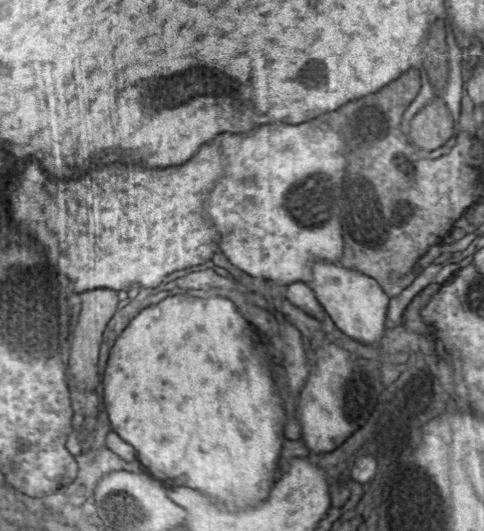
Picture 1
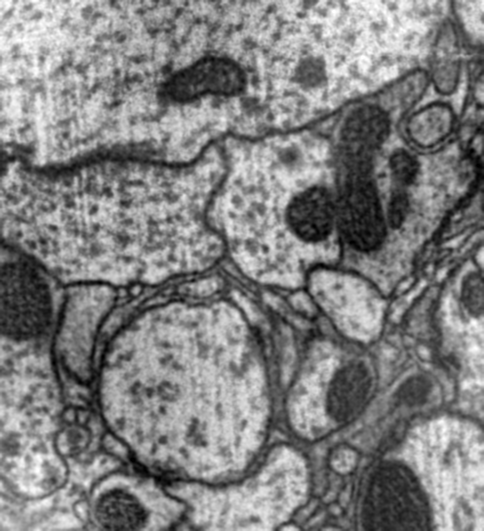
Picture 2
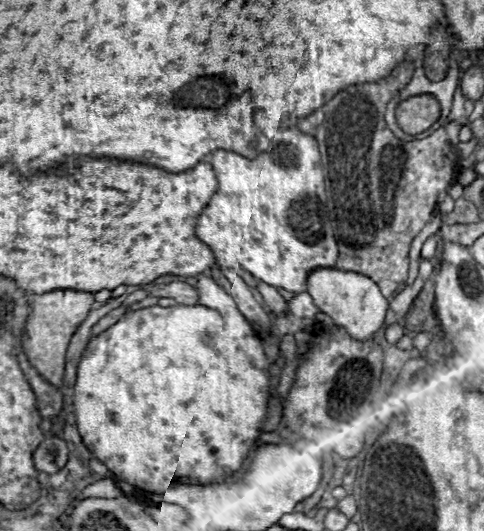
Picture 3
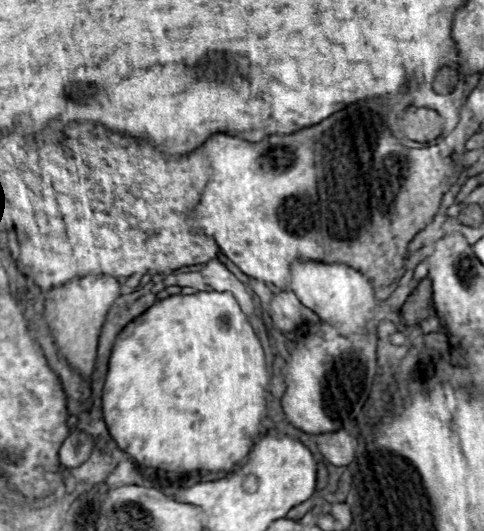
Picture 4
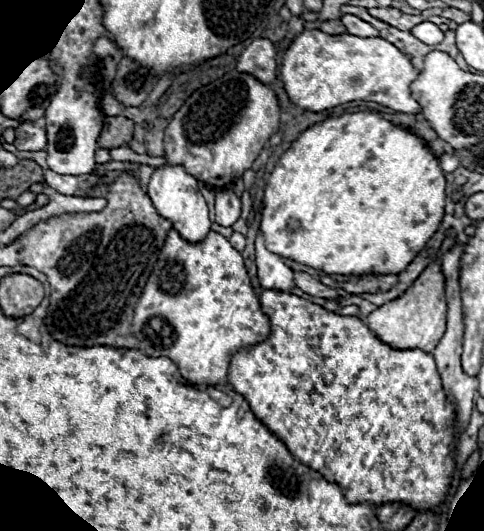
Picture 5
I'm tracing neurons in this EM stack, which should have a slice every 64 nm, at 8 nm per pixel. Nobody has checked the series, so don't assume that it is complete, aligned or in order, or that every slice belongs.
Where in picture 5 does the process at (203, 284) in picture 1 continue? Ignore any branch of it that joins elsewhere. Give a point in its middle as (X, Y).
(309, 284)

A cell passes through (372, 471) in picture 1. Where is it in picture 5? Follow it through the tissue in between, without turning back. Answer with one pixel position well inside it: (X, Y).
(258, 58)

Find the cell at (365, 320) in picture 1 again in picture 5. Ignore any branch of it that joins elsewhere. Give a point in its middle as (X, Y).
(174, 191)

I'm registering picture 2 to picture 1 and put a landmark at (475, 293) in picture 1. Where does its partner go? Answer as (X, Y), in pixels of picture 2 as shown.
(475, 296)

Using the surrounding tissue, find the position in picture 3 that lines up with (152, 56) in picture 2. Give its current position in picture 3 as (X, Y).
(141, 77)

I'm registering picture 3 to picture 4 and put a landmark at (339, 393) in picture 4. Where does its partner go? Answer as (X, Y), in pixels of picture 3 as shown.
(344, 395)

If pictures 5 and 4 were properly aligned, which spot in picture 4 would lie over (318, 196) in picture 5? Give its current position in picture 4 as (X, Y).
(216, 361)

